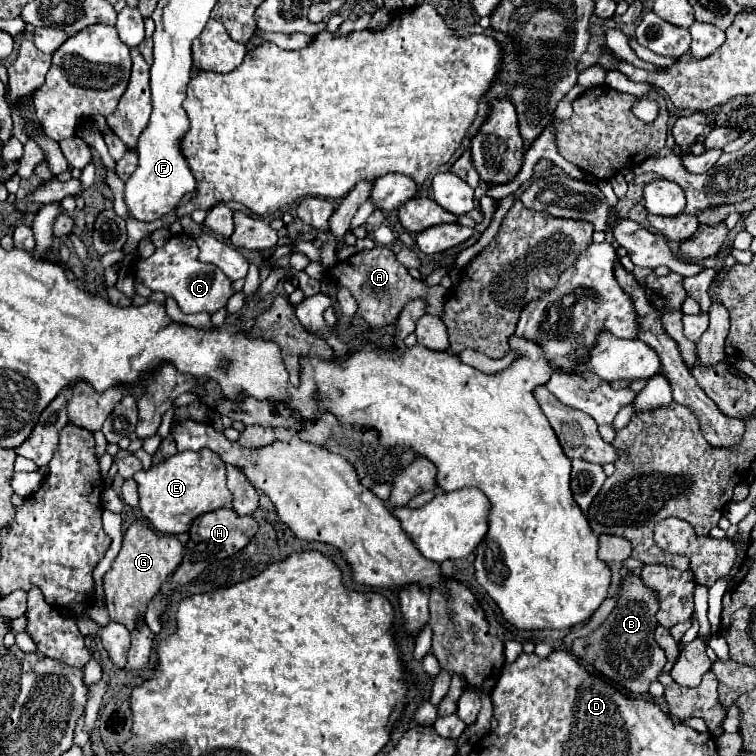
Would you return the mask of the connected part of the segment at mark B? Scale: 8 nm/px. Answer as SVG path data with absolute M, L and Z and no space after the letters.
M623 568L623 580L621 580L621 592L617 598L617 606L613 612L605 618L605 622L593 630L585 638L575 638L571 652L581 658L581 662L591 664L595 670L605 674L607 678L619 682L623 688L627 688L631 694L641 696L647 694L647 688L653 680L657 680L659 672L663 670L667 658L665 652L655 644L653 632L657 628L657 594L645 582L641 576L629 568Z

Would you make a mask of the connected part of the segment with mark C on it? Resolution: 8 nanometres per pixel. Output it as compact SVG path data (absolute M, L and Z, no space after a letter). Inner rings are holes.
M189 236L169 238L165 246L155 250L153 256L149 256L147 260L137 260L135 272L149 290L165 292L165 294L173 296L185 314L191 314L191 312L213 314L219 308L227 306L227 300L235 294L231 288L233 282L225 274L221 274L221 270L217 266L203 264L197 260L197 246L193 242L193 238L189 238Z

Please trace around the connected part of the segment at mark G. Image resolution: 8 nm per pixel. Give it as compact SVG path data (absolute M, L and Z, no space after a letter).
M137 516L135 522L123 534L123 546L117 558L113 560L109 572L103 576L103 592L105 606L113 622L125 624L129 630L135 628L137 620L143 616L147 602L159 592L161 582L169 576L169 572L177 570L183 558L183 546L175 536L157 534L149 528L143 516Z

